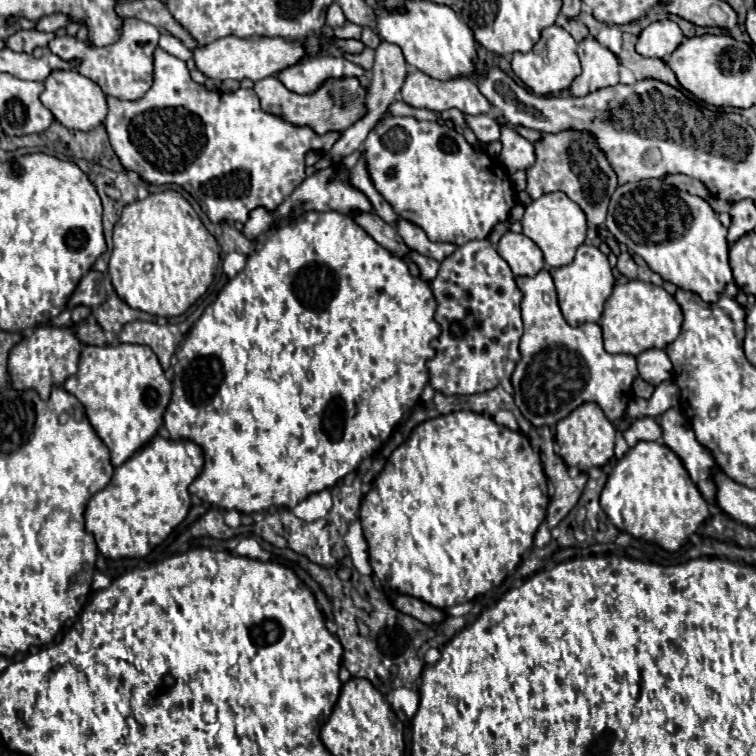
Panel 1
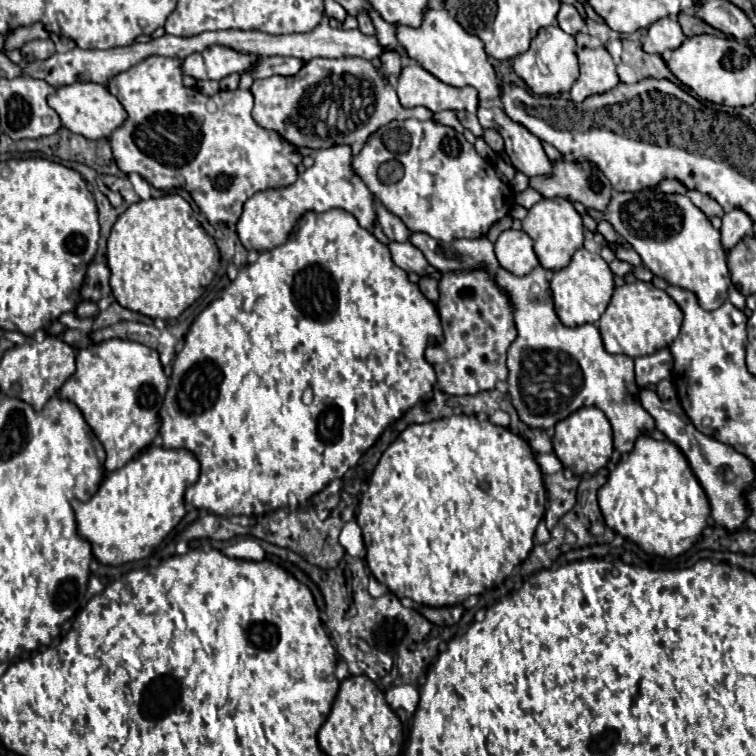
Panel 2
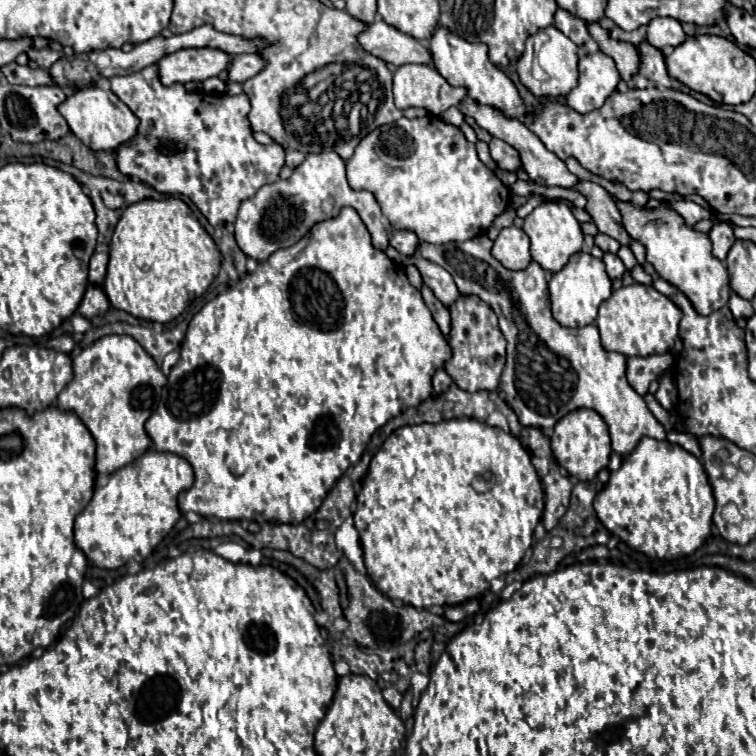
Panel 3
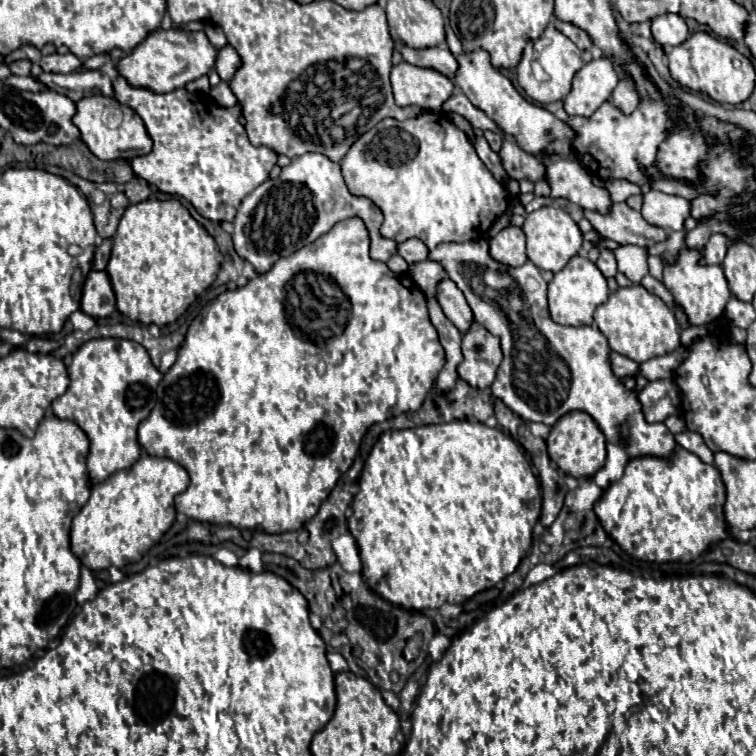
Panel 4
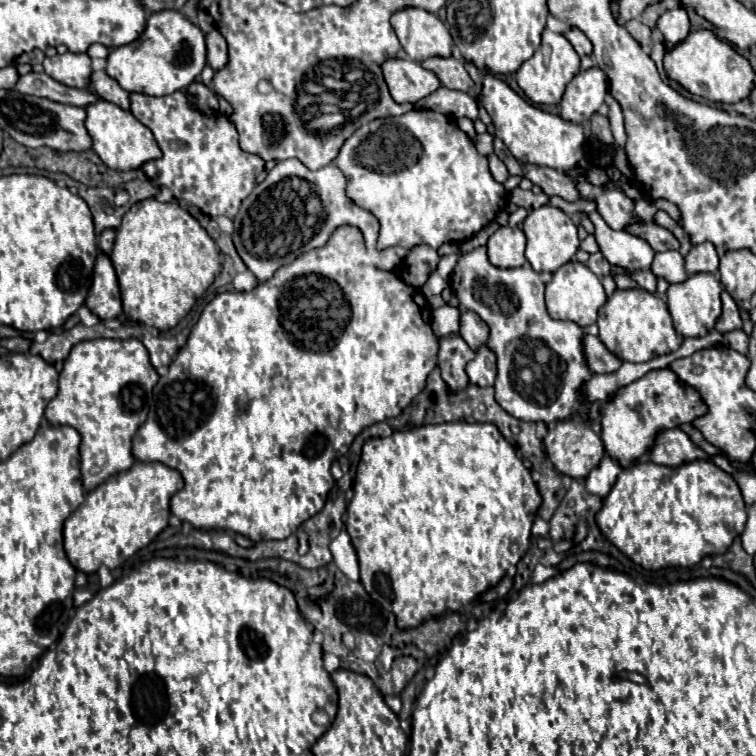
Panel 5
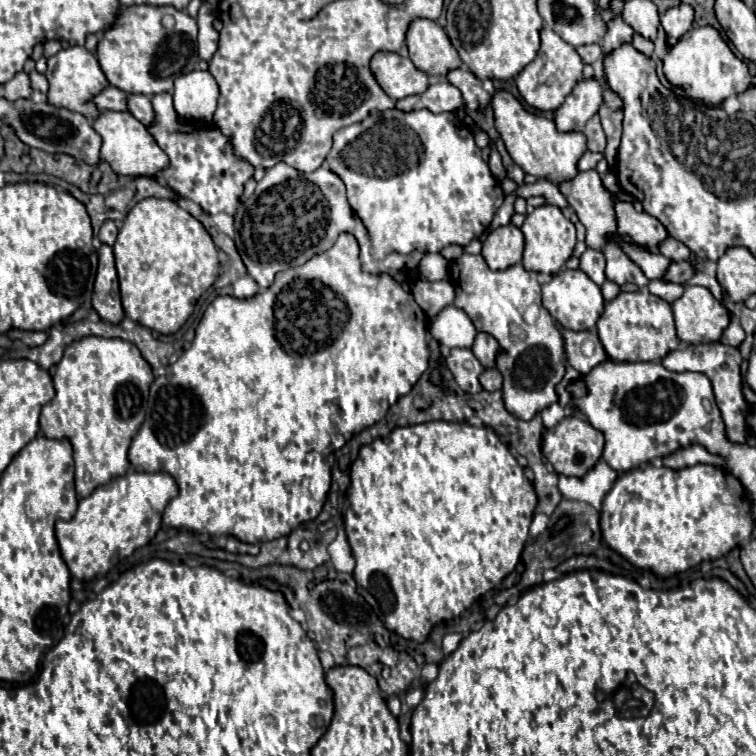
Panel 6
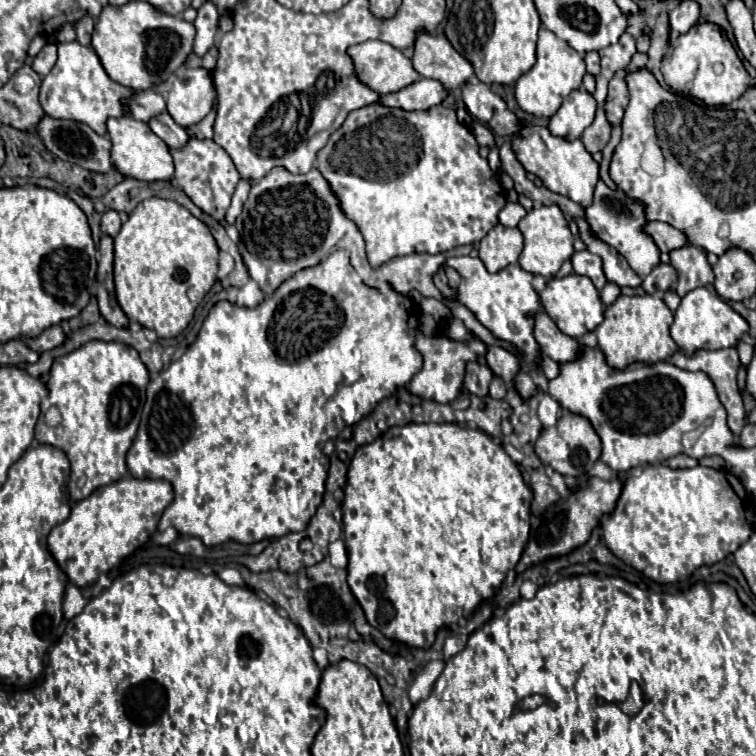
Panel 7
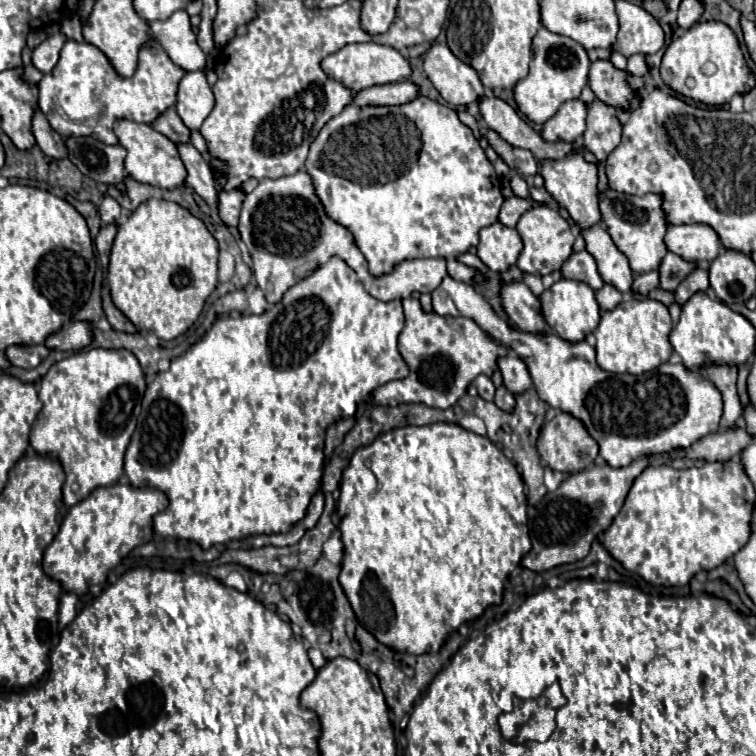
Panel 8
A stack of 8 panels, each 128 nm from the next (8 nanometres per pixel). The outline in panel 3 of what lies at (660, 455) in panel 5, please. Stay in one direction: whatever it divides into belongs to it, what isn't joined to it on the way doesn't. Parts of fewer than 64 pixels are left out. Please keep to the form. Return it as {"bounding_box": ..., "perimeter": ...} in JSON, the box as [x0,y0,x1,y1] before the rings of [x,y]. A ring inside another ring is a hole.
{"bounding_box":[420,234,666,454],"perimeter":[[[482,234],[456,244],[422,242],[420,256],[448,270],[462,296],[478,296],[498,316],[498,328],[508,340],[508,356],[498,390],[506,394],[506,402],[516,412],[518,420],[524,426],[552,428],[568,412],[590,408],[604,418],[612,450],[618,454],[630,454],[644,436],[666,440],[664,426],[654,418],[644,398],[632,390],[624,376],[626,358],[602,348],[598,328],[594,324],[584,328],[562,328],[552,318],[548,284],[540,264],[532,262],[526,270],[512,272],[490,254],[490,248],[492,240]]]}

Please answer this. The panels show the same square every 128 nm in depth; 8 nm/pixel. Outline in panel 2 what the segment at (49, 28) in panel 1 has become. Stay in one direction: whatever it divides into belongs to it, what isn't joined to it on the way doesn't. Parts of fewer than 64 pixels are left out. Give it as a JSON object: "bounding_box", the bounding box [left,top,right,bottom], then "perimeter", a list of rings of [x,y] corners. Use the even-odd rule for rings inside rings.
{"bounding_box":[4,24,50,50],"perimeter":[[[32,24],[32,26],[22,26],[22,28],[16,28],[14,32],[10,32],[4,40],[4,50],[20,50],[26,42],[30,40],[44,40],[48,38],[50,34],[44,30],[42,24]]]}

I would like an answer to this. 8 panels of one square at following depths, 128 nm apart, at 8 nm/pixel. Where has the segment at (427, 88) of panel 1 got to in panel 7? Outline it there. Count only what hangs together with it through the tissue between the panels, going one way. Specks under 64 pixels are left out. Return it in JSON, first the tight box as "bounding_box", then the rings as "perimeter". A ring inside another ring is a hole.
{"bounding_box":[346,40,420,94],"perimeter":[[[368,40],[350,46],[346,52],[354,62],[358,80],[378,94],[398,92],[400,88],[420,80],[412,60],[408,60],[398,48],[386,42]]]}

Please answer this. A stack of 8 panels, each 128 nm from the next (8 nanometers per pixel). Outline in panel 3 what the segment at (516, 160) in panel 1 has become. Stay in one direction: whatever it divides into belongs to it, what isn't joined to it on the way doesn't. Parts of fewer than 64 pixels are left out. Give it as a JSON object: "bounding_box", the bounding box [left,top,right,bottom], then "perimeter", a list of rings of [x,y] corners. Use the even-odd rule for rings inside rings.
{"bounding_box":[458,98,578,188],"perimeter":[[[464,98],[464,100],[460,102],[460,106],[458,106],[458,108],[462,110],[462,114],[464,114],[464,116],[474,118],[474,122],[476,122],[480,128],[488,130],[494,138],[500,138],[500,140],[504,140],[504,142],[512,144],[512,146],[520,152],[520,158],[522,158],[524,170],[528,172],[528,176],[530,176],[536,184],[540,184],[540,186],[548,186],[548,188],[550,188],[550,186],[574,188],[574,186],[578,184],[578,178],[576,178],[572,172],[568,172],[568,168],[566,168],[564,160],[560,160],[554,152],[546,150],[546,146],[540,142],[540,138],[538,138],[534,132],[530,132],[530,130],[528,130],[520,120],[508,118],[508,116],[504,116],[504,114],[502,114],[500,110],[496,110],[496,108],[480,106],[480,104],[476,104],[472,98]]]}

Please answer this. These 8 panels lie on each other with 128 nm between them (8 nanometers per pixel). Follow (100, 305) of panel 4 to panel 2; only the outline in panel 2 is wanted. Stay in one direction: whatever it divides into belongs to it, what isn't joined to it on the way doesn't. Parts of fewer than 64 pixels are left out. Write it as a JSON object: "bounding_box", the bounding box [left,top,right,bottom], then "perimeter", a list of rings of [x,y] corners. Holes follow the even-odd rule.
{"bounding_box":[76,300,98,318],"perimeter":[[[82,300],[82,302],[76,306],[76,316],[78,316],[78,318],[94,318],[96,314],[98,314],[98,304],[96,304],[96,302]]]}

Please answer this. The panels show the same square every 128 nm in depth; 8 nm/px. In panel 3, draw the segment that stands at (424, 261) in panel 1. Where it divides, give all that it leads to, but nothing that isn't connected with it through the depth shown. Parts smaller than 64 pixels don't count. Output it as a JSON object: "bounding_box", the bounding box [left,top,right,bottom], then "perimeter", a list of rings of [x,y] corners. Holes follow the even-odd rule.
{"bounding_box":[422,286,452,340],"perimeter":[[[428,286],[422,288],[422,296],[424,296],[424,302],[426,302],[426,306],[430,308],[430,312],[432,312],[432,316],[434,316],[434,322],[438,324],[440,332],[442,332],[444,338],[448,340],[448,334],[450,334],[450,328],[452,328],[450,312],[448,312],[448,310],[446,310],[438,300],[436,300],[434,292],[432,292]]]}

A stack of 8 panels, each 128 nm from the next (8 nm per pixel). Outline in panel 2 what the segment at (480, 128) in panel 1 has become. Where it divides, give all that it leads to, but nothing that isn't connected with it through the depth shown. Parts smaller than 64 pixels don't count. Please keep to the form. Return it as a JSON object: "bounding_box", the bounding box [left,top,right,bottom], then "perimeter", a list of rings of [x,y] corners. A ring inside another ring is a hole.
{"bounding_box":[484,130,504,152],"perimeter":[[[484,130],[484,140],[494,152],[502,152],[504,150],[504,140],[496,130]]]}

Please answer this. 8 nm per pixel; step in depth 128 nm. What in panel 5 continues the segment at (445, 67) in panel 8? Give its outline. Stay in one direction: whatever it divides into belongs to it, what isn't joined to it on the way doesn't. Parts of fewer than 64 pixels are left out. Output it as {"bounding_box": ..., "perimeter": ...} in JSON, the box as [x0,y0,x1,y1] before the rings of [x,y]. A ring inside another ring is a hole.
{"bounding_box":[392,8,452,62],"perimeter":[[[404,8],[392,16],[392,26],[414,62],[424,62],[432,56],[452,56],[452,36],[436,14],[422,8]]]}

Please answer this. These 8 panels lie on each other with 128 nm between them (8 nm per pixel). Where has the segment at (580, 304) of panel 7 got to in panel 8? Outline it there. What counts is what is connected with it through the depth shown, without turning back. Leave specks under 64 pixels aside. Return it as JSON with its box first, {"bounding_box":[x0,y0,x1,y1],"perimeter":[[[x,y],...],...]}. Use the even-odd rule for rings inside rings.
{"bounding_box":[540,280,600,342],"perimeter":[[[558,280],[552,284],[548,290],[540,294],[540,304],[542,304],[542,316],[562,340],[568,342],[580,342],[586,338],[586,334],[594,332],[594,328],[600,322],[600,308],[594,298],[594,290],[588,288],[588,284],[580,284],[578,280]]]}

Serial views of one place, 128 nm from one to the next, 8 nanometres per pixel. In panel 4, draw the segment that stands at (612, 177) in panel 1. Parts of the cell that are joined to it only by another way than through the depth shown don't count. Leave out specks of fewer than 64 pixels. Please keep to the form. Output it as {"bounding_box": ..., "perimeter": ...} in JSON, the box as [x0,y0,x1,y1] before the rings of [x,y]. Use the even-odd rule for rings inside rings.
{"bounding_box":[584,202,666,246],"perimeter":[[[626,202],[614,204],[610,214],[598,214],[584,210],[584,216],[590,220],[594,230],[606,238],[612,238],[618,244],[636,244],[636,246],[654,246],[666,238],[666,230],[648,224],[640,212],[632,210]]]}

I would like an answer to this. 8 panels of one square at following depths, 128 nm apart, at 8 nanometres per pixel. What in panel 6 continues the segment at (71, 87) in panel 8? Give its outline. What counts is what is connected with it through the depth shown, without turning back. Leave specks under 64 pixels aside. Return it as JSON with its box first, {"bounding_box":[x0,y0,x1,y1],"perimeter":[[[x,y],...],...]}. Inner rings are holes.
{"bounding_box":[46,46,108,120],"perimeter":[[[70,46],[62,48],[58,54],[48,58],[48,70],[46,70],[46,80],[48,80],[48,104],[56,108],[66,108],[70,112],[84,114],[88,120],[96,120],[102,112],[96,108],[92,98],[100,94],[106,86],[108,80],[92,52],[88,52],[84,46]]]}

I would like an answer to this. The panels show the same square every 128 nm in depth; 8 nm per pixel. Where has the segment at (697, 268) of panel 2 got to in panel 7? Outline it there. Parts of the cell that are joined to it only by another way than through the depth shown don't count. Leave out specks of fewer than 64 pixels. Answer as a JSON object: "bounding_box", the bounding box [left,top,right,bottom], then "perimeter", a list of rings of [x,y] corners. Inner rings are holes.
{"bounding_box":[670,288,748,356],"perimeter":[[[696,288],[682,298],[674,314],[674,324],[670,326],[670,336],[678,344],[680,352],[692,356],[698,350],[734,348],[748,334],[748,328],[748,322],[738,312],[734,312],[724,300],[720,300],[714,292],[706,288]]]}

